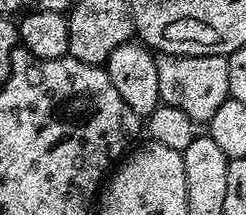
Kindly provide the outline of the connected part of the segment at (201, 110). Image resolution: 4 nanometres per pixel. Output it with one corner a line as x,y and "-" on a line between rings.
158,54
156,77
160,83
160,96
165,105
180,108
196,124
209,123
216,108
230,97
228,92
228,64
221,54
184,56
183,54

